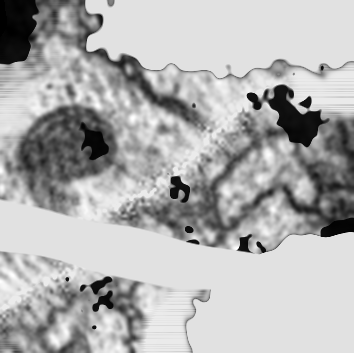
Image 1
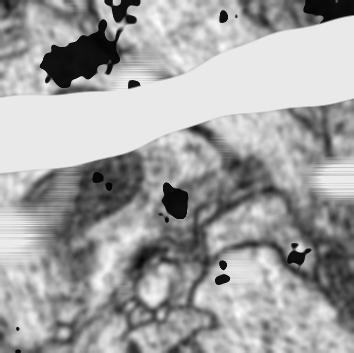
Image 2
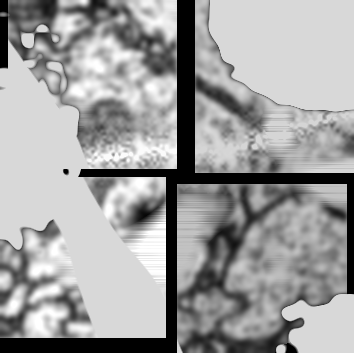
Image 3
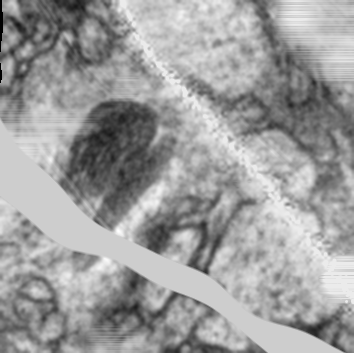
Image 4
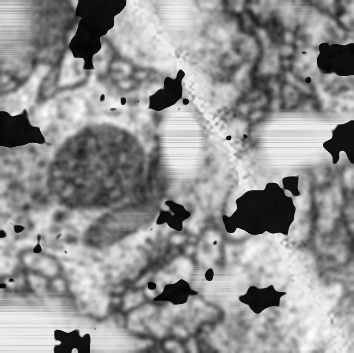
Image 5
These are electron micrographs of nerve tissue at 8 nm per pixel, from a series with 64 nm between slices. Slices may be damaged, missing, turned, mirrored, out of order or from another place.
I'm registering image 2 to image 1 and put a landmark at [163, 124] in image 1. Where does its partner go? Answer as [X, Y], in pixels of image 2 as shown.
[189, 143]

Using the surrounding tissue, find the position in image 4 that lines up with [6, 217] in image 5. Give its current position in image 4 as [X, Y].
[5, 245]

